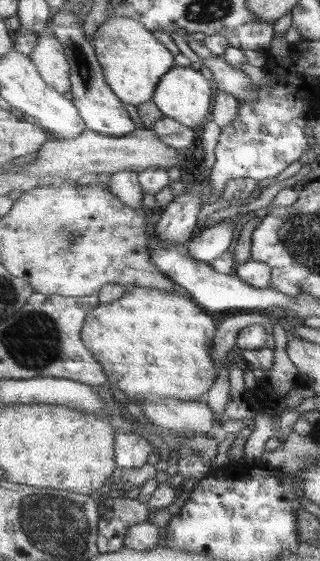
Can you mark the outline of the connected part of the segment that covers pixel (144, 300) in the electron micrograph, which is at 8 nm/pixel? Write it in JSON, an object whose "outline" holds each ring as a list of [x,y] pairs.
{"outline":[[[136,287],[121,300],[101,304],[90,312],[84,326],[84,340],[105,367],[109,384],[123,390],[131,400],[176,398],[201,401],[207,398],[220,376],[213,356],[218,330],[215,318],[207,314],[200,304],[195,304],[185,291],[173,293],[155,287]]]}

